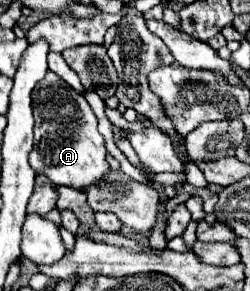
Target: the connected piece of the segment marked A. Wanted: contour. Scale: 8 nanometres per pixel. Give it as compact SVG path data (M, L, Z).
M48 70L46 78L32 90L32 108L34 108L34 150L32 150L32 168L36 174L46 176L52 184L70 186L80 192L88 192L92 186L98 186L110 172L110 164L106 160L104 138L98 132L98 120L84 100L80 92L70 88L58 74Z

